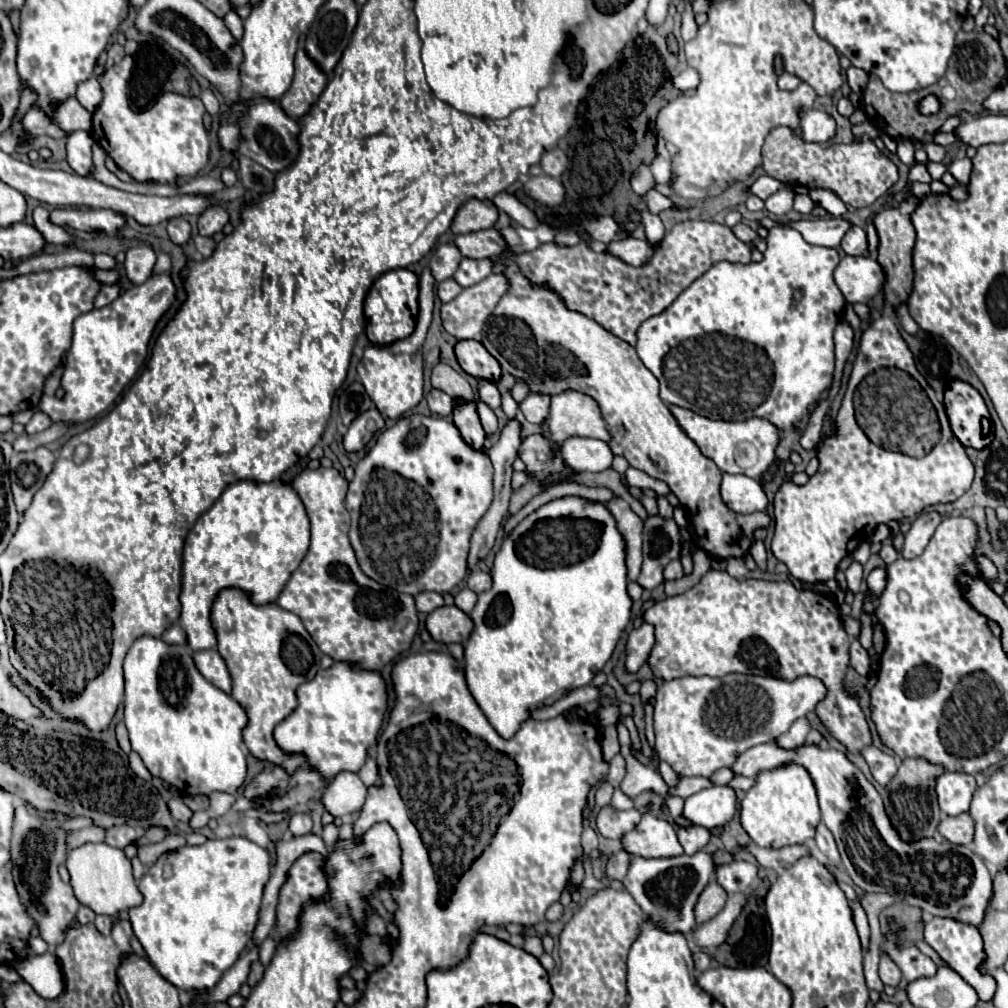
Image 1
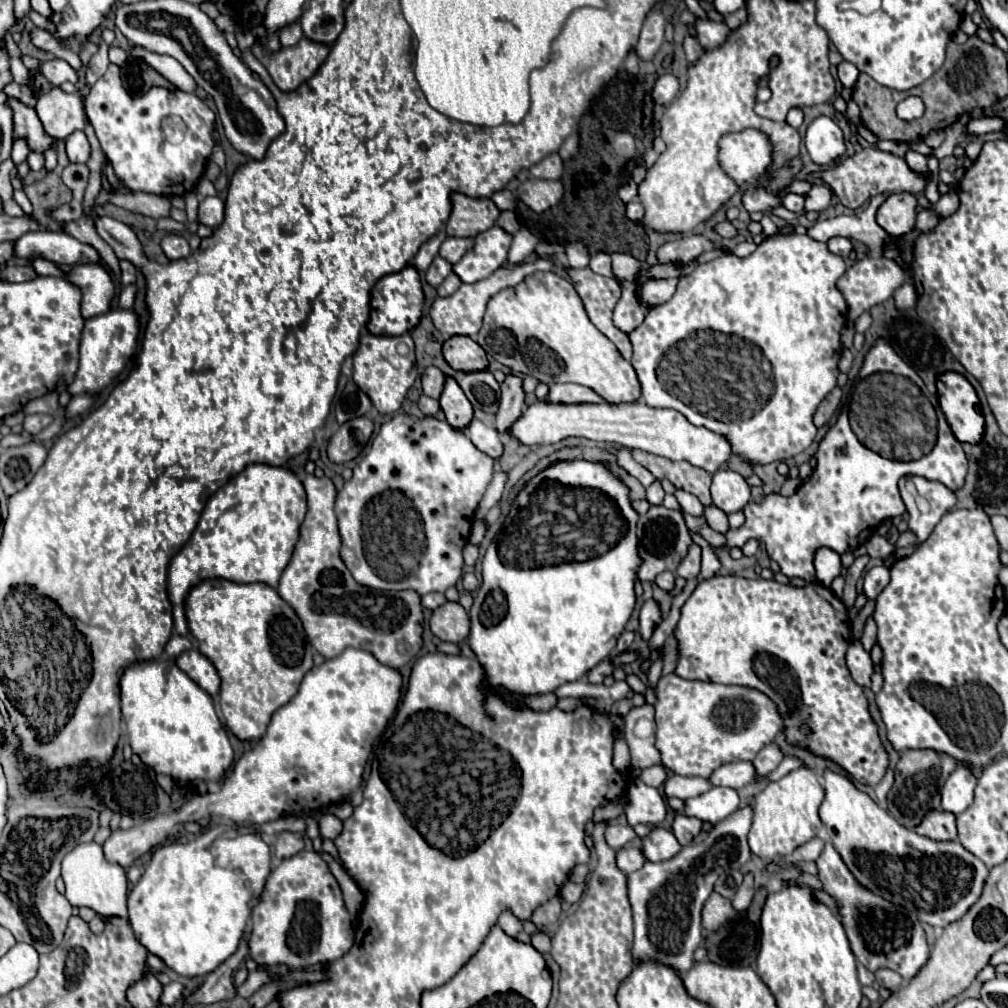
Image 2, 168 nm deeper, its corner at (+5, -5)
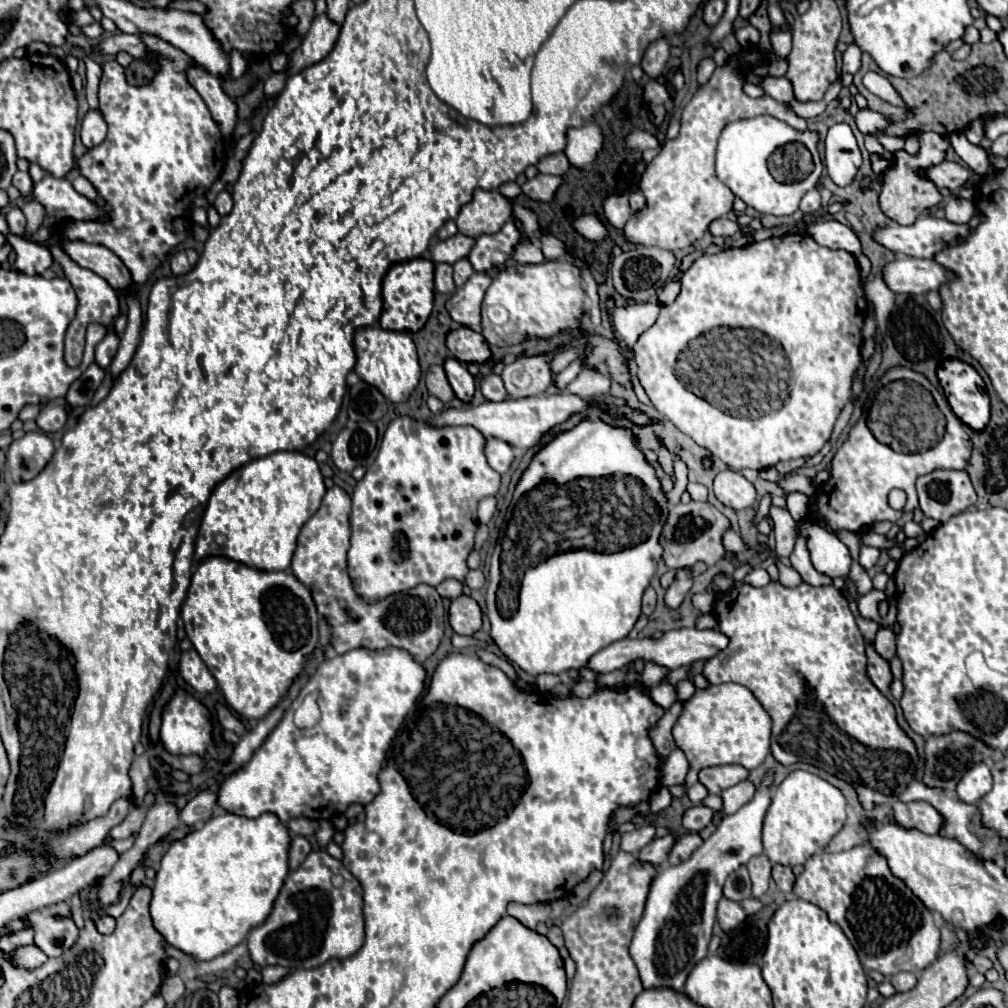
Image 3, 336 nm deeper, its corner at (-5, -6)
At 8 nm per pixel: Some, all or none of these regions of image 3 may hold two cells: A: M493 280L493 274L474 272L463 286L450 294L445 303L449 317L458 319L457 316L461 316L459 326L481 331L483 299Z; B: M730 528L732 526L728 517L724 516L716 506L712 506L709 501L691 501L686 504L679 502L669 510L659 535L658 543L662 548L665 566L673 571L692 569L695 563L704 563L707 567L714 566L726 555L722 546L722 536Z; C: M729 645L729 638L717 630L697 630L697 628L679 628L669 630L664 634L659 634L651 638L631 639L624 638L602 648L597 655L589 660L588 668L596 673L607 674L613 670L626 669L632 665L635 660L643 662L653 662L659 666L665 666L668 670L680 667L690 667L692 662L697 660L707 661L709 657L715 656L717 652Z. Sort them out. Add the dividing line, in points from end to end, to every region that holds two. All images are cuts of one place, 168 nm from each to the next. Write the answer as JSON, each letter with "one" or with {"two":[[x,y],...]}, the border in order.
{"A":"one","B":"one","C":"one"}

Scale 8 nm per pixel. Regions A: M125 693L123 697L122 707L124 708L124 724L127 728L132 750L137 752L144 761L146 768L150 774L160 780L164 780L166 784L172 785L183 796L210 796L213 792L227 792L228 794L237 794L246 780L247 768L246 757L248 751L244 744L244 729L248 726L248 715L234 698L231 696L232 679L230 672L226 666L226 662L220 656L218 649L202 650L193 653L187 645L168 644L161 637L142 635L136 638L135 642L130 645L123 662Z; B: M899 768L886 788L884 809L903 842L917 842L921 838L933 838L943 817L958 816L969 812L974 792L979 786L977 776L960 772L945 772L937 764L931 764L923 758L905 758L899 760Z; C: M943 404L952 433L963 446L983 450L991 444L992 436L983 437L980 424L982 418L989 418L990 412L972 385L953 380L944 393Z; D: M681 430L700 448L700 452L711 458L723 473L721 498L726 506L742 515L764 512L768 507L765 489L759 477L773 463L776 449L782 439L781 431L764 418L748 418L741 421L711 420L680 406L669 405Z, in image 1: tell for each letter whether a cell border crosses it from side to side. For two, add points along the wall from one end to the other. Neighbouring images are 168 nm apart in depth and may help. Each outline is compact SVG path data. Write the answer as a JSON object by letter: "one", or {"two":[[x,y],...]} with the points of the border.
{"A":{"two":[[193,653],[192,659],[195,667],[211,683],[230,695]]},"B":{"two":[[945,772],[935,780],[934,784],[937,806],[944,815]]},"C":"one","D":{"two":[[723,473],[741,473],[758,479]]}}

